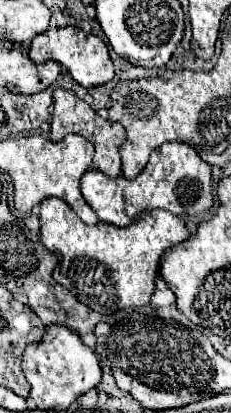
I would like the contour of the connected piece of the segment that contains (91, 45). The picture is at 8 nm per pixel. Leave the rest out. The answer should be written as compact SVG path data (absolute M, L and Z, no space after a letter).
M57 27L57 29L49 29L45 33L41 33L39 37L35 37L31 41L29 47L29 57L35 63L45 63L45 61L57 61L63 67L67 67L67 71L71 73L71 77L83 85L83 87L97 87L97 85L105 85L113 79L113 63L109 57L109 49L107 45L93 33L85 33L79 27Z

